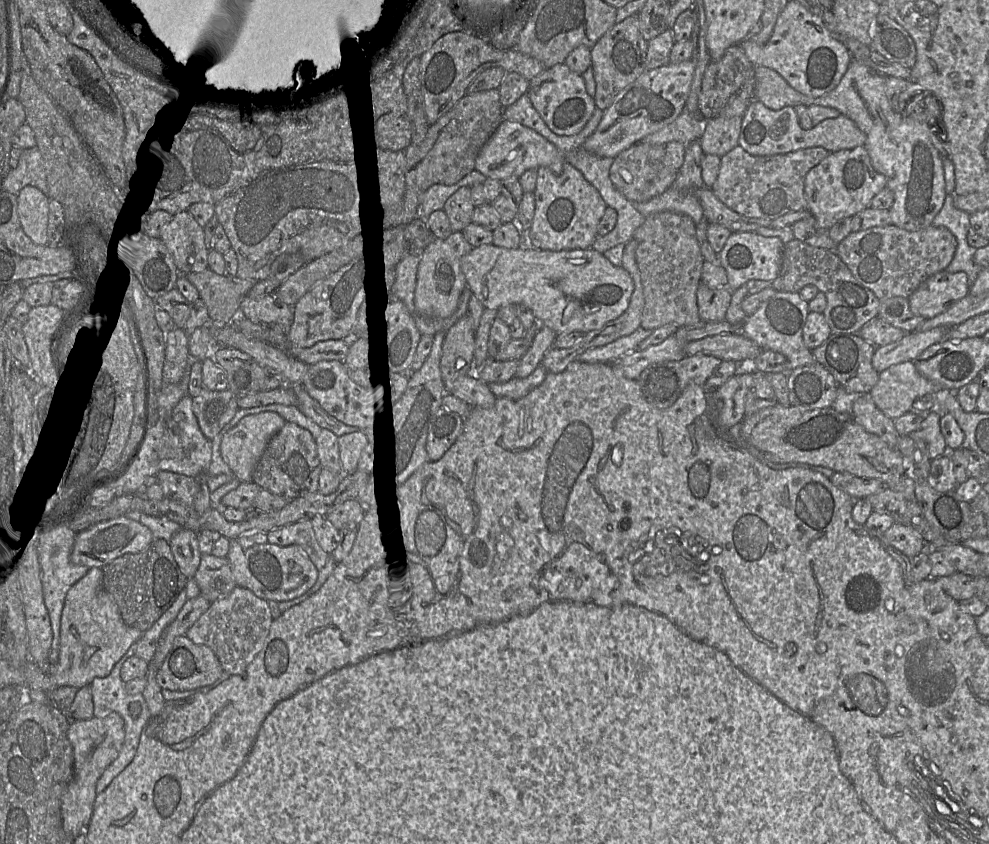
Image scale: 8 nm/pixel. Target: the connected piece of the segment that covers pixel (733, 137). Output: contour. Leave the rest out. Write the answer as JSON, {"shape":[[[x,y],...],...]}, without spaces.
{"shape":[[[716,116],[708,119],[704,133],[699,139],[705,154],[724,156],[737,145],[743,117]]]}

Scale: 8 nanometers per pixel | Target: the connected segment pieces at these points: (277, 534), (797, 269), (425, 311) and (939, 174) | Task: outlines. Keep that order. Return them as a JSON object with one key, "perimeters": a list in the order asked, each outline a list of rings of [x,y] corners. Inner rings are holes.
{"perimeters":[[[[303,520],[267,533],[268,542],[279,546],[298,545],[309,557],[318,570],[321,570],[330,554],[324,551],[318,540],[310,520]]],[[[795,238],[784,244],[781,270],[778,277],[772,281],[772,286],[776,291],[800,292],[808,285],[816,286],[825,294],[827,305],[823,315],[833,335],[858,334],[865,324],[878,316],[880,300],[853,276],[836,251],[814,247]]],[[[454,231],[445,239],[433,238],[433,241],[424,249],[418,267],[414,291],[417,313],[438,319],[446,319],[454,314],[461,293],[467,286],[460,261],[473,248],[461,231]]],[[[852,59],[841,81],[832,91],[811,97],[791,87],[775,70],[756,66],[754,97],[772,110],[798,104],[807,107],[820,105],[835,108],[853,120],[866,135],[864,147],[872,166],[886,177],[886,186],[894,193],[895,199],[890,209],[891,224],[908,231],[917,231],[932,225],[943,207],[947,192],[942,156],[932,143],[927,108],[925,113],[922,111],[922,101],[912,99],[901,102],[901,109],[905,112],[896,112],[886,94],[886,77]]]]}

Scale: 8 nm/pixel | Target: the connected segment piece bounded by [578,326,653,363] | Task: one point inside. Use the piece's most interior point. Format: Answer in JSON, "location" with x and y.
{"location":[609,353]}

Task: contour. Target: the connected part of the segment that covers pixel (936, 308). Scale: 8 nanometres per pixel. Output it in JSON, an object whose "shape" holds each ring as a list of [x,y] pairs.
{"shape":[[[940,271],[920,284],[909,297],[911,311],[931,319],[942,314],[969,294],[969,280],[965,272]]]}

